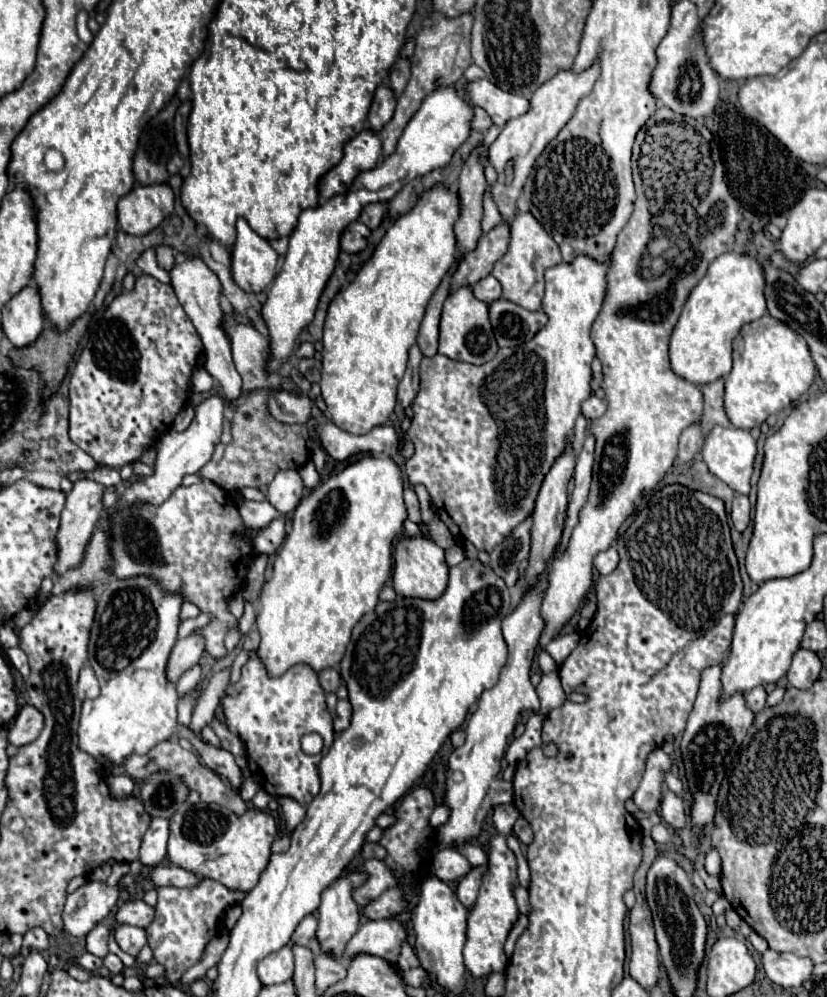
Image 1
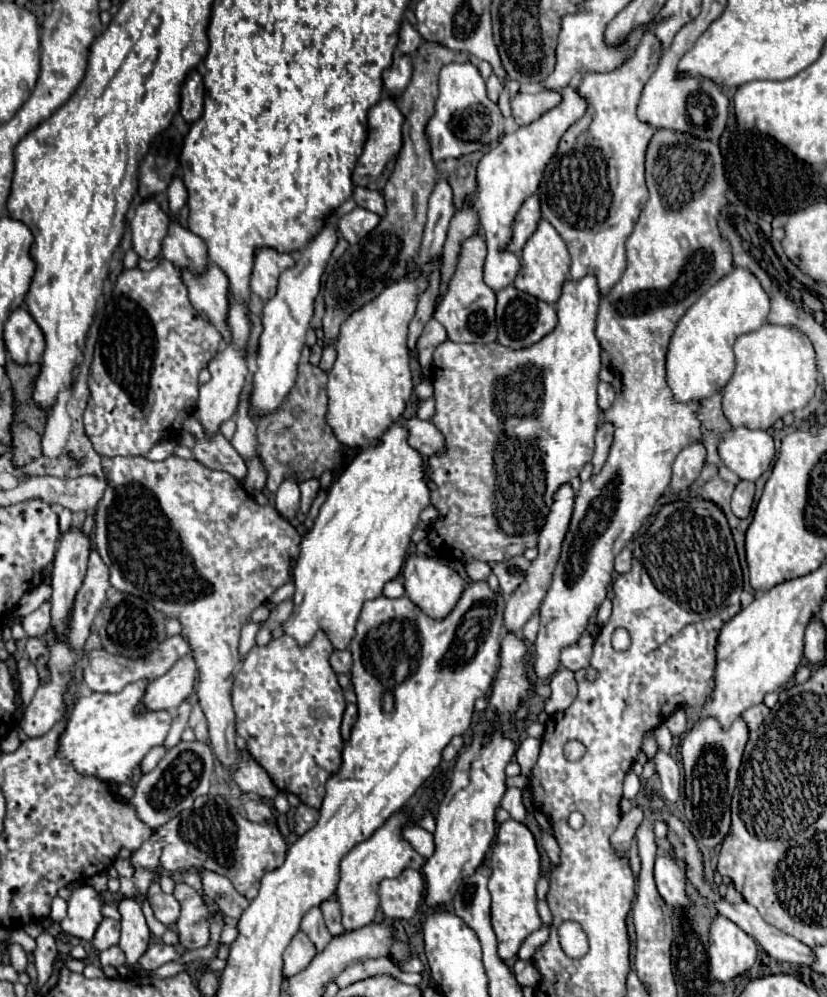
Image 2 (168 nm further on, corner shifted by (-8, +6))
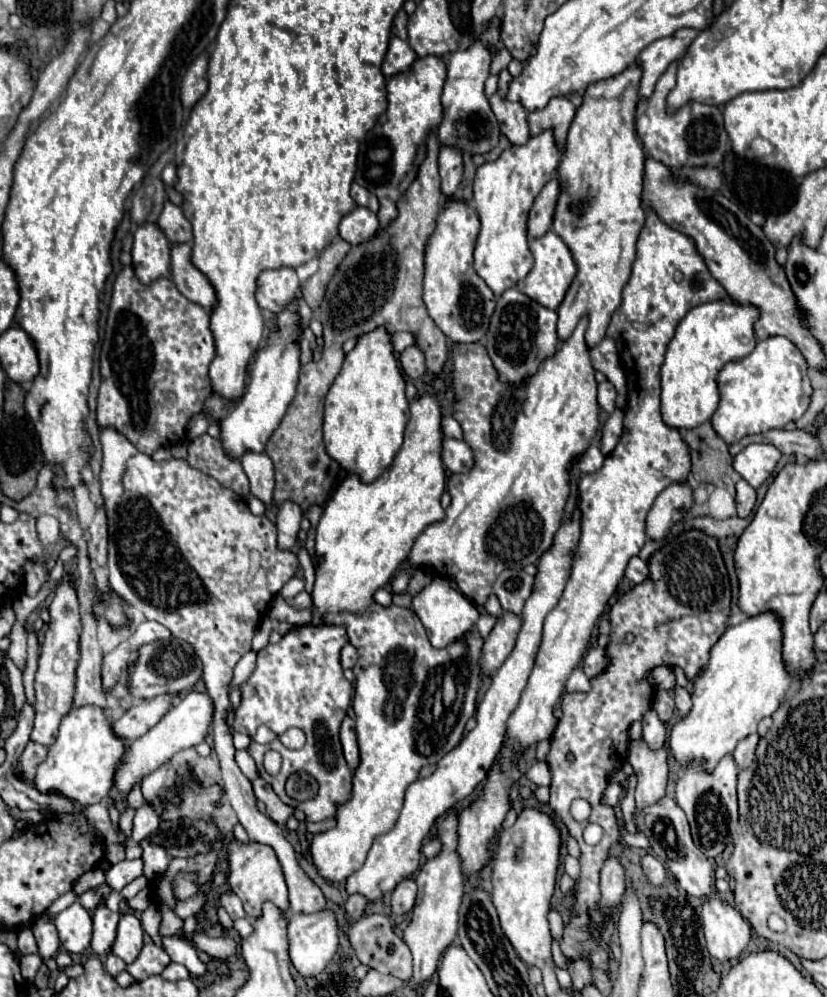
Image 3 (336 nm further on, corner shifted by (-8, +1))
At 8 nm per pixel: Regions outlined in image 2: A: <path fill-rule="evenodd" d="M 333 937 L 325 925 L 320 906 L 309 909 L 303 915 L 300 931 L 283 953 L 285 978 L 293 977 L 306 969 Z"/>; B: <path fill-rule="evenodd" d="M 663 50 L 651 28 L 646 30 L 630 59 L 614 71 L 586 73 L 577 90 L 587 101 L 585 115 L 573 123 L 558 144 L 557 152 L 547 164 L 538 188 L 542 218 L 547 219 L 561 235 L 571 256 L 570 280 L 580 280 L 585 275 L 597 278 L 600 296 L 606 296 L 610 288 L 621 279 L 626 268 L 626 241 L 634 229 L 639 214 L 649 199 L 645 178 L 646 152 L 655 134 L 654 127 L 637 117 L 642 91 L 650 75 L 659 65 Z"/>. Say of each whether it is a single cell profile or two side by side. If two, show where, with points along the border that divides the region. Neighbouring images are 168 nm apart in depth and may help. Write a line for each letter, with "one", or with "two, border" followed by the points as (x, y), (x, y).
A: two, border (300, 931), (308, 937), (318, 951)
B: one

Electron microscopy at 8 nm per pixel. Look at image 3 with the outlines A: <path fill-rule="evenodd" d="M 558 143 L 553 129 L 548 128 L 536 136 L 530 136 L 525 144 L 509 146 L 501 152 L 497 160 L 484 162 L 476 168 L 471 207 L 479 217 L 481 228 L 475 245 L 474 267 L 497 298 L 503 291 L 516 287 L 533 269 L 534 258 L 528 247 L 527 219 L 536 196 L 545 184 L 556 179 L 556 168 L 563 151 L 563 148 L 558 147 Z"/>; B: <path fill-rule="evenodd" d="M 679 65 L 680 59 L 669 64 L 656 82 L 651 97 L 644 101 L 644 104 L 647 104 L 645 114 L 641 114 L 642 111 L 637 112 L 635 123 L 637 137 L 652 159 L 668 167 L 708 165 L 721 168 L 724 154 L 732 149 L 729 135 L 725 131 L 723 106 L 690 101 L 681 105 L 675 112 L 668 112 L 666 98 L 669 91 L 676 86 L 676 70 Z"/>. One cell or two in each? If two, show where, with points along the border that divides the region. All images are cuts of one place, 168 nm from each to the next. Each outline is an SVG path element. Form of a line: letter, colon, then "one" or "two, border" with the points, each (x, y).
A: one
B: one

